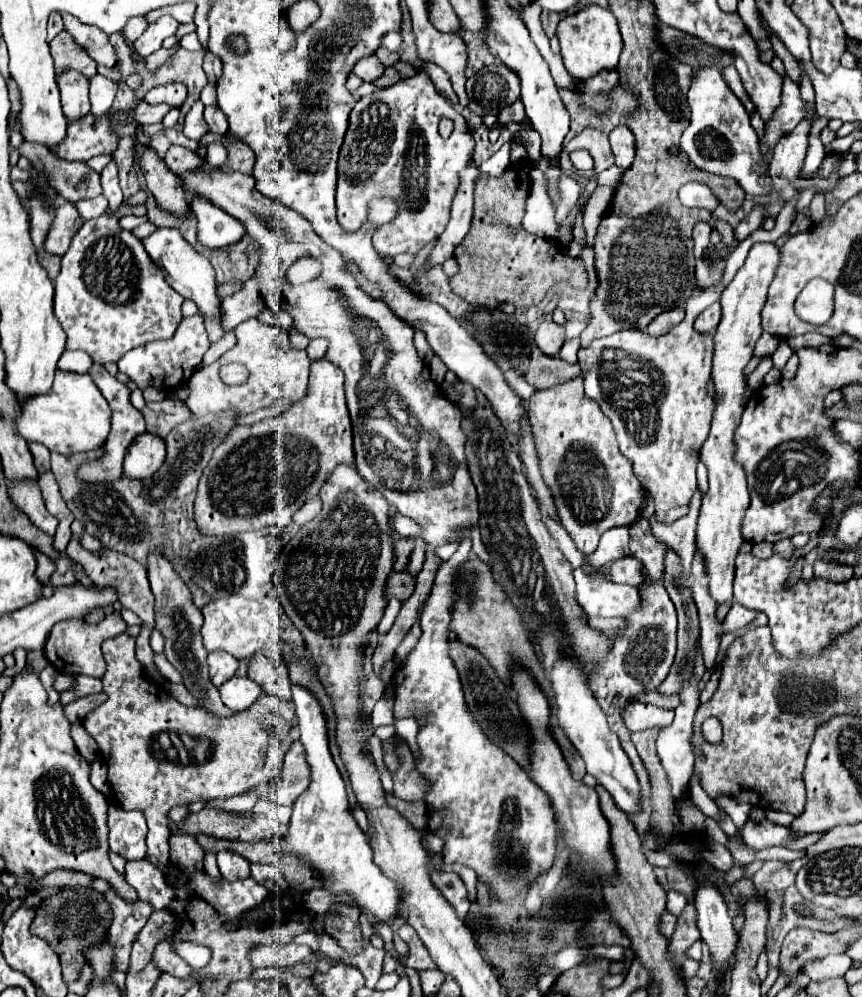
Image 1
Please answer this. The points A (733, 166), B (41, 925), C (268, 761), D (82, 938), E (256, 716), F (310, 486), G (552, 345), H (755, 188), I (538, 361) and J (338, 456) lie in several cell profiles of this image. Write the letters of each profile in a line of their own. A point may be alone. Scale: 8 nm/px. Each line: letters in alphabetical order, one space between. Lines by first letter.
A H
B D
C E
F J
G
I

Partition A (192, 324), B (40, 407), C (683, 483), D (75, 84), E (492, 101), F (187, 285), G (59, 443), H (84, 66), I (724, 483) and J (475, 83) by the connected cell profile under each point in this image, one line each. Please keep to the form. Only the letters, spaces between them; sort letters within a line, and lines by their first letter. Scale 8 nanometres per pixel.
A
B G
C
D
E J
F
H
I

